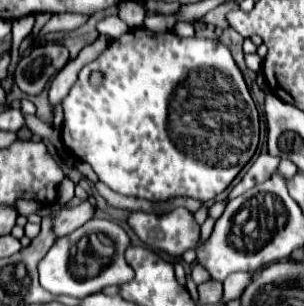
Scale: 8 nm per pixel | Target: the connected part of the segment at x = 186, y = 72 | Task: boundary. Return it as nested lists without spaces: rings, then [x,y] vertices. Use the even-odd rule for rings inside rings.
[[[137,27],[137,29],[123,33],[121,37],[113,39],[95,61],[87,63],[79,71],[77,83],[71,87],[69,95],[63,99],[63,115],[65,115],[65,121],[63,121],[63,129],[61,129],[61,139],[63,139],[63,145],[69,149],[69,153],[73,153],[75,159],[79,159],[79,161],[89,163],[93,167],[93,171],[97,173],[99,181],[105,183],[115,193],[121,193],[127,197],[139,197],[139,199],[147,199],[147,201],[169,201],[175,197],[191,197],[201,203],[207,203],[207,201],[215,199],[229,187],[229,183],[237,177],[237,173],[247,165],[247,161],[253,157],[257,143],[259,143],[257,107],[251,99],[251,93],[243,79],[243,73],[237,67],[229,47],[225,43],[221,43],[217,37],[215,39],[197,37],[197,35],[195,37],[179,37],[173,31],[153,33],[145,27]],[[93,71],[99,71],[103,75],[103,81],[97,87],[93,87],[89,83],[89,77]]]

